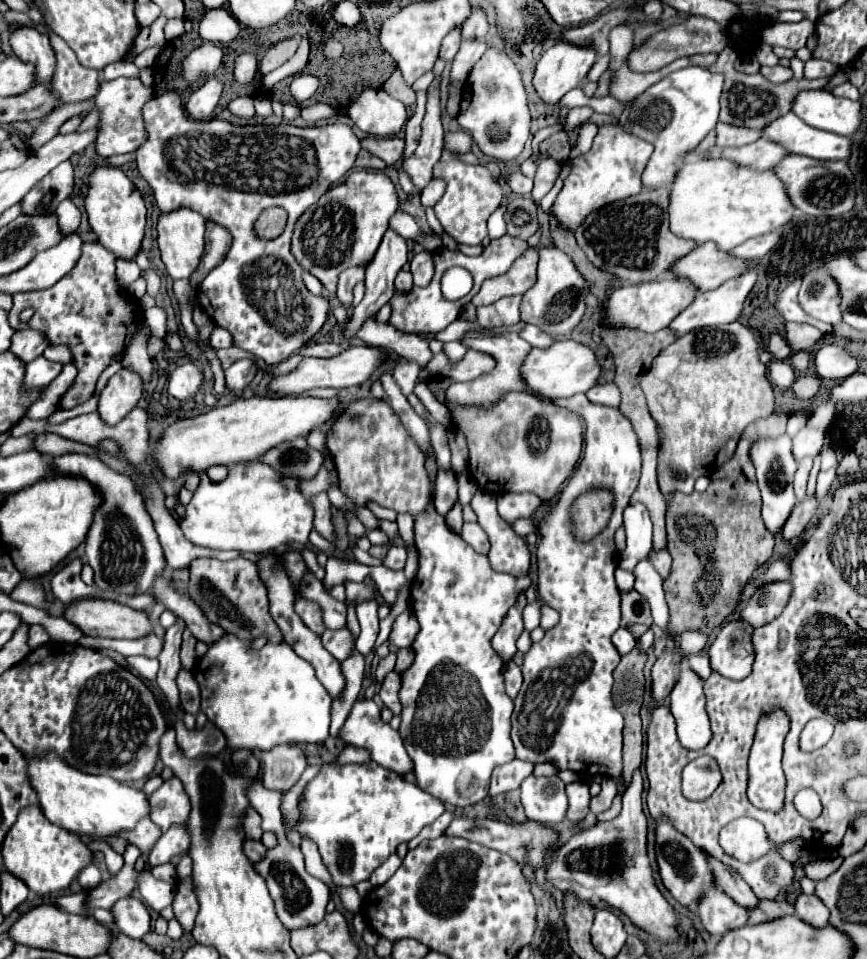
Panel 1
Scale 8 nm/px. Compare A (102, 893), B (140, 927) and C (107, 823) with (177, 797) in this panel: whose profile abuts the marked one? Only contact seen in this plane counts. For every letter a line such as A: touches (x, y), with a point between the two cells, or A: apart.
A: apart
B: apart
C: touches (150, 806)

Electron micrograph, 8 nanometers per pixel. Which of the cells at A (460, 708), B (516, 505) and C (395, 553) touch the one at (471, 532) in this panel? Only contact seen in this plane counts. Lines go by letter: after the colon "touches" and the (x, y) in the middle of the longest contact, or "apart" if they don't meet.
A: touches (470, 546)
B: apart
C: apart

